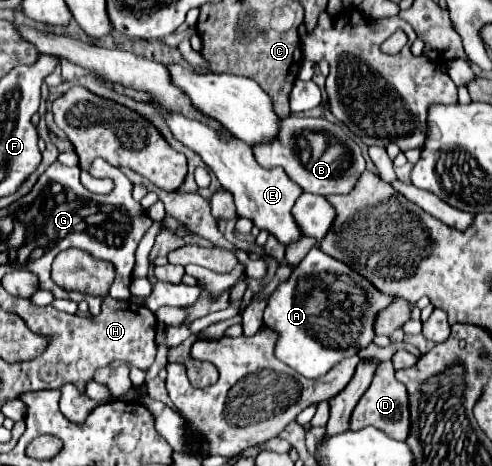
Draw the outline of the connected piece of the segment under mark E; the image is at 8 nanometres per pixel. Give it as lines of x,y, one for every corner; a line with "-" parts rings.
95,75
95,79
99,83
103,83
105,87
113,89
115,93
119,95
127,95
135,101
141,101
141,103
151,103
159,113
161,117
165,119
165,123
169,125
173,137
177,141
181,141
183,145
187,145
189,149
193,149
203,161
205,165
209,165
209,169
215,173
215,177
219,179
221,187
227,189
231,195
233,195
233,201
235,201
235,209
239,213
239,217
249,217
259,229
267,229
269,233
273,233
283,245
289,245
293,241
297,241
301,237
299,233
299,227
295,225
295,219
291,217
291,207
295,205
295,199
299,197
299,193
303,193
303,189
299,189
299,185
295,185
285,173
283,169
279,167
271,167
271,169
265,169
261,167
253,153
251,153
251,147
243,141
239,141
237,137
229,137
229,139
221,139
219,131
209,127
207,123
199,121
199,119
191,119
191,117
185,117
183,113
179,111
171,111
167,109
161,101
157,101
151,93
147,91
141,91
141,89
135,89
135,87
127,87
127,85
121,85
117,81
111,81
111,79
105,79
101,75

